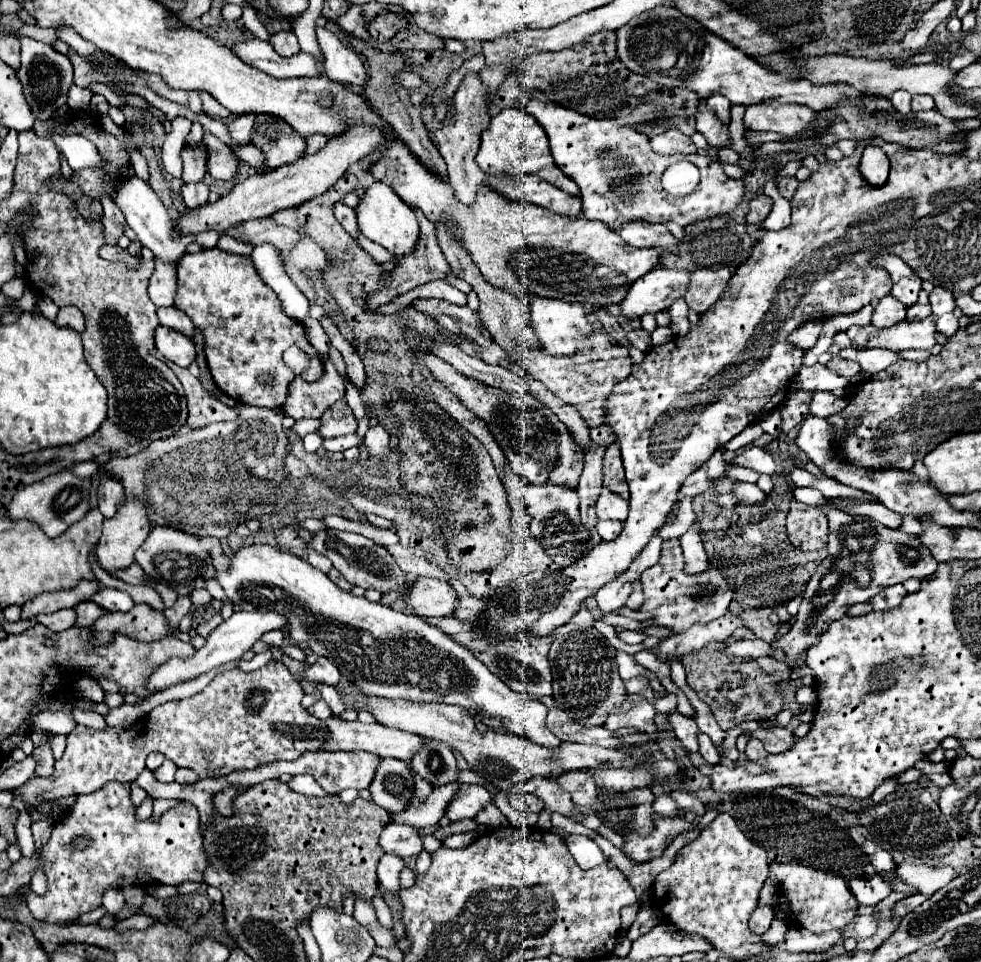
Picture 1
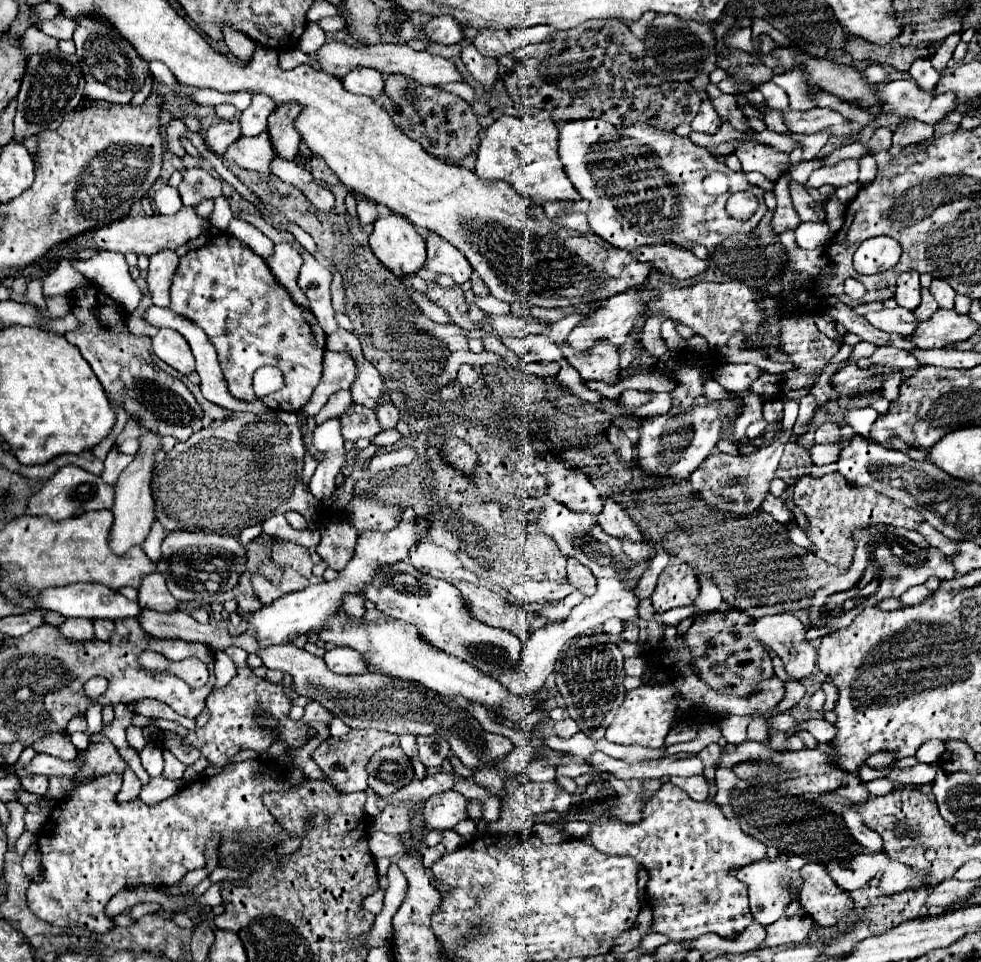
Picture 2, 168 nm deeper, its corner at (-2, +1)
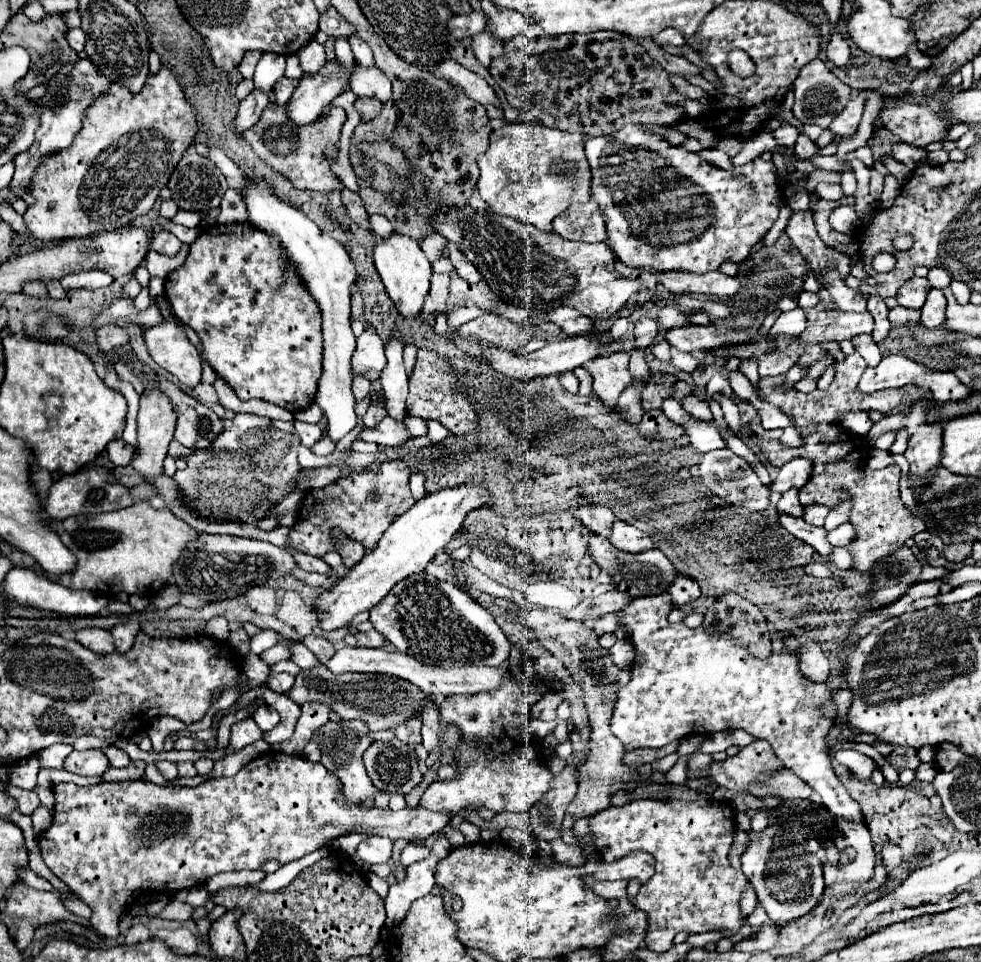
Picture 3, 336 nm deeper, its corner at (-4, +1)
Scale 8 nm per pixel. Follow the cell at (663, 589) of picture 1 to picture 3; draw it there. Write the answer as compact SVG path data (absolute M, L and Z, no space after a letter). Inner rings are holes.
M678 576L674 580L674 586L670 586L670 598L676 606L684 606L684 604L692 604L694 600L700 598L700 586L686 576Z

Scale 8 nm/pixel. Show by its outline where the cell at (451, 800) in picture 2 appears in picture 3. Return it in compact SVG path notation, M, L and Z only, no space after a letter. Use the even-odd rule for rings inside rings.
M270 750L248 762L238 774L230 778L208 780L194 788L158 786L146 780L132 782L104 782L96 786L56 784L54 788L54 822L38 836L38 846L46 866L70 886L92 910L92 926L108 938L120 934L116 916L120 916L140 892L172 894L206 884L208 878L220 872L258 870L268 860L288 864L316 848L326 846L330 840L346 834L374 834L394 840L426 840L440 832L448 820L448 812L430 812L424 808L404 808L392 812L390 808L362 808L346 800L342 782L334 778L322 764L314 764L300 756L290 756Z

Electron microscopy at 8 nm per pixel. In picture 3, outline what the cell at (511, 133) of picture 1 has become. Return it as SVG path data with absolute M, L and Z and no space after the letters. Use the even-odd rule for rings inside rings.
M504 124L490 134L490 148L478 156L480 198L492 212L552 232L552 220L572 202L588 202L592 172L584 154L584 136L542 124Z

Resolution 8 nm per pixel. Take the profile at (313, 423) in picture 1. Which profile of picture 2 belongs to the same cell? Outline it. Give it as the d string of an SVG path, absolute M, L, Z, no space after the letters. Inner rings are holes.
M342 390L342 392L334 394L334 396L330 398L330 402L328 402L328 404L320 410L320 414L314 418L316 424L322 424L322 422L326 422L326 420L330 420L330 418L334 418L334 416L338 416L338 414L342 414L350 404L352 404L350 390Z

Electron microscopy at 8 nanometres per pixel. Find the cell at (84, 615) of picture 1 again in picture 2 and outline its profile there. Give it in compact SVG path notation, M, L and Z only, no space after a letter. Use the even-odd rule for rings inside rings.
M96 618L92 620L94 624L94 632L96 632L96 638L98 640L108 640L112 630L114 630L114 622L112 620L104 620L104 618Z

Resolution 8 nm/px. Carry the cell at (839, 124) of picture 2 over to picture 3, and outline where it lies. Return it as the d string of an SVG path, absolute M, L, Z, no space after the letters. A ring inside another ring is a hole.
M854 90L850 102L846 104L846 110L842 114L838 114L838 118L834 118L834 122L830 124L830 130L840 138L852 136L860 124L866 100L868 100L868 92Z

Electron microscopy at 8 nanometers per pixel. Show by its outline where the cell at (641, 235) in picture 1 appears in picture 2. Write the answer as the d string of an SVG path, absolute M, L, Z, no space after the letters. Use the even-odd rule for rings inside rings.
M652 244L652 246L640 246L634 250L634 256L638 260L648 260L654 264L654 268L678 278L686 280L706 270L706 262L696 258L688 248L676 246L676 244Z

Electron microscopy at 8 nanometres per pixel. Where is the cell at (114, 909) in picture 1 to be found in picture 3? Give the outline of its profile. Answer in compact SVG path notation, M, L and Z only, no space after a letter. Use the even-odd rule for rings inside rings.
M172 900L162 912L160 912L160 918L164 920L190 920L192 918L192 912L194 912L194 906L186 904L186 902L180 902L180 900Z

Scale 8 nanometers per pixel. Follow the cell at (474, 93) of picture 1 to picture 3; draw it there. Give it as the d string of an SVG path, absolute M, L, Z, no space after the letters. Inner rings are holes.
M480 32L472 38L472 48L474 48L474 54L476 58L480 60L482 66L490 66L492 58L494 56L500 56L502 54L502 42L498 42L498 38L494 38L490 32Z

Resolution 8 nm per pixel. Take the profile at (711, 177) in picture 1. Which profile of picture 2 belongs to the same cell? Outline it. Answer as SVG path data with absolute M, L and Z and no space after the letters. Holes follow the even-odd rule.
M566 120L558 124L558 154L574 188L596 206L596 214L588 214L590 230L616 248L634 250L636 246L656 242L676 242L684 248L690 248L688 242L700 242L712 248L728 234L750 232L766 212L762 188L750 186L740 174L734 174L726 164L714 160L708 150L698 148L690 138L682 138L674 132L644 124L632 128L612 126L612 132L598 132L598 120ZM712 172L724 172L730 178L728 190L720 196L712 196L704 190L702 182ZM734 192L754 192L758 198L758 210L748 220L728 216L726 202ZM680 194L688 194L688 210L676 206Z

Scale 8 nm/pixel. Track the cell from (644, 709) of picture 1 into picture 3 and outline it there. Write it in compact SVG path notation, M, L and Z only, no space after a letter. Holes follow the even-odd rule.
M668 594L634 598L616 618L616 624L630 634L636 658L630 670L632 680L616 694L612 716L614 736L620 738L626 748L662 748L688 734L714 734L742 728L754 738L770 742L784 766L802 778L816 794L820 794L822 804L832 814L844 816L848 820L862 820L864 816L858 802L850 798L848 790L834 774L826 746L826 736L836 724L836 704L832 702L832 690L824 682L812 682L806 678L798 668L798 656L786 646L782 652L772 652L770 658L758 660L748 654L740 640L734 640L732 636L718 636L708 632L704 626L688 628L684 622L668 622L672 608L674 604Z

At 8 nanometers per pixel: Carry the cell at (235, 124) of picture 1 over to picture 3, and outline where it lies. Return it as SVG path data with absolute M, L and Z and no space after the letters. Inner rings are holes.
M282 76L278 82L276 82L276 86L274 86L274 102L280 106L284 106L288 100L290 100L290 96L292 96L292 92L296 90L296 86L298 86L298 80L292 80L292 78L286 78L286 76Z

